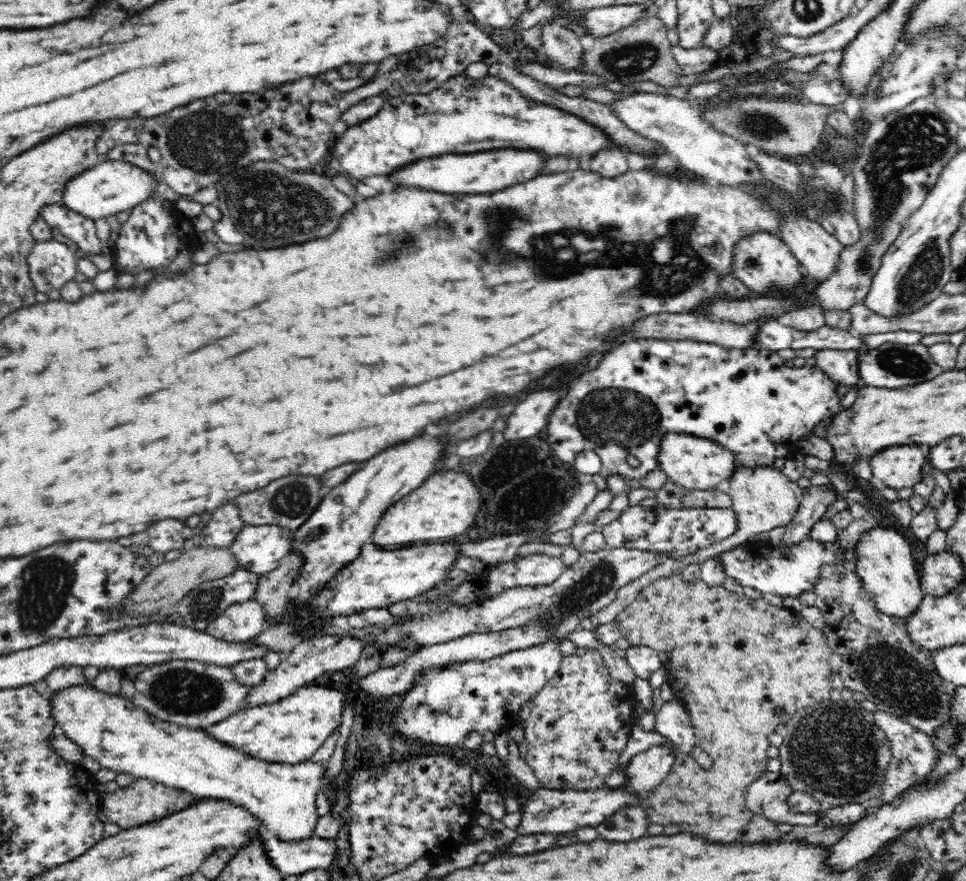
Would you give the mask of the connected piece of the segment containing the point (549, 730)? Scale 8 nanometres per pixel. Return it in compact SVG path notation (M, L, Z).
M576 647L576 652L571 656L566 656L563 658L560 670L548 680L546 684L540 689L540 692L536 693L533 699L531 699L533 707L531 708L529 718L522 723L523 725L523 743L522 746L526 748L525 761L528 766L532 768L532 772L540 781L542 787L550 790L592 790L598 789L605 786L604 778L618 767L618 759L620 758L620 753L626 748L626 742L628 742L628 736L630 731L635 725L635 704L637 698L635 697L635 691L632 689L631 685L620 682L612 676L608 671L608 667L604 665L604 660L600 655L600 652L596 649L586 648L586 647Z

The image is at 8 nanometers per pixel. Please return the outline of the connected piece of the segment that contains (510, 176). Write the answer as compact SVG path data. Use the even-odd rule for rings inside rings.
M502 148L496 152L478 152L466 156L447 154L428 160L420 160L408 164L408 168L400 169L392 174L394 184L398 186L418 186L424 190L436 190L446 194L486 194L496 192L500 188L508 188L512 184L532 180L545 168L546 161L550 158L541 150L529 148Z

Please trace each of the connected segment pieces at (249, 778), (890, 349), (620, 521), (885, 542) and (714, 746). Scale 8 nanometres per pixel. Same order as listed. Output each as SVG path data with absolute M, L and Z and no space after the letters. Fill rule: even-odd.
M89 684L68 687L49 694L51 714L56 722L57 731L81 747L84 754L97 760L102 768L115 772L116 776L130 774L136 779L150 779L170 788L192 793L195 797L234 803L244 807L260 820L266 836L282 842L295 843L314 837L313 832L320 818L317 813L316 798L322 790L322 778L326 770L320 762L286 764L258 760L239 748L212 738L212 735L204 729L161 721L138 707L132 698L106 695Z
M886 342L879 348L870 350L859 359L860 379L865 387L886 388L888 390L900 390L904 386L914 386L923 381L928 381L939 376L943 371L934 362L929 353L928 346L923 343L902 345Z
M664 505L643 507L631 506L626 512L610 524L606 524L601 530L604 535L607 548L636 549L650 553L663 554L672 559L681 559L722 542L736 532L738 520L733 508L682 508L670 509Z
M886 524L882 528L868 530L860 537L855 549L857 561L854 569L860 576L868 596L875 602L876 609L882 614L906 620L920 606L925 594L920 586L920 579L918 579L916 562L912 556L912 546L906 541L902 531L897 525Z
M681 570L672 572L668 576L659 577L650 582L647 586L638 591L635 599L624 607L615 617L614 623L618 623L620 627L620 636L624 637L631 645L648 646L653 648L657 653L667 653L669 660L667 662L668 684L671 686L675 694L675 700L680 700L688 709L691 716L693 727L695 728L696 746L704 749L709 753L713 760L711 770L703 769L696 763L692 755L676 752L676 760L670 768L668 774L662 779L662 782L651 789L641 800L641 806L646 811L648 818L652 824L680 824L684 832L694 832L698 836L702 836L704 840L712 840L712 842L774 842L780 838L790 837L790 835L782 834L778 831L776 823L768 820L765 816L753 813L745 805L745 792L755 780L760 778L760 775L766 771L768 757L768 748L771 746L768 736L772 734L781 724L788 724L795 712L800 709L808 708L830 698L830 690L832 690L832 667L828 663L833 651L828 644L826 635L823 629L815 628L810 625L804 618L800 617L797 611L788 609L787 607L771 604L761 599L751 599L744 593L732 592L726 589L722 584L715 586L708 585L701 578L697 580L685 580L682 577ZM774 708L784 708L783 715L774 714Z

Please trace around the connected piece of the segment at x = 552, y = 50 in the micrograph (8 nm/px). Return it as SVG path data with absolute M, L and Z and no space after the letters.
M548 20L541 25L542 47L548 58L568 71L576 70L583 50L578 40L580 36L557 20Z

